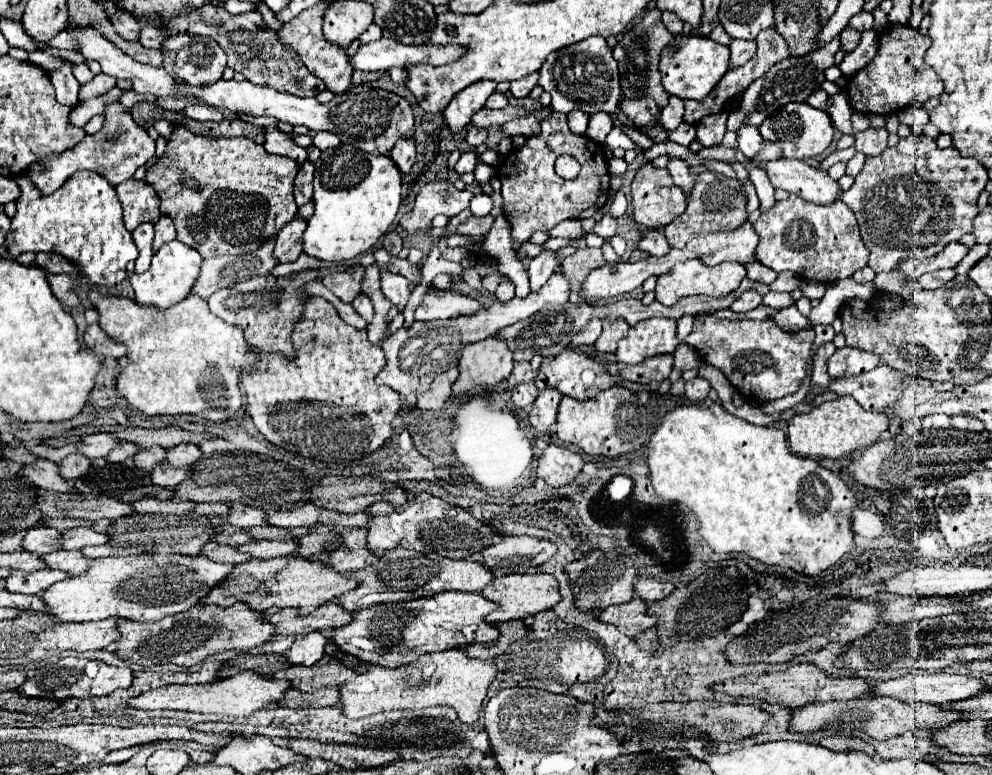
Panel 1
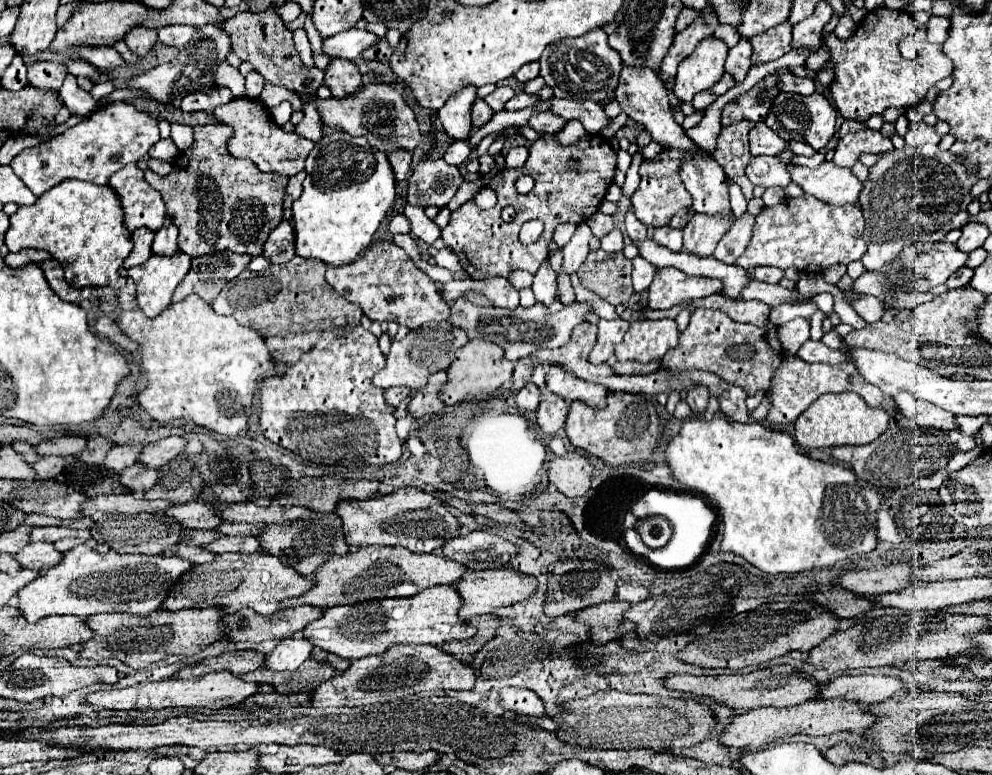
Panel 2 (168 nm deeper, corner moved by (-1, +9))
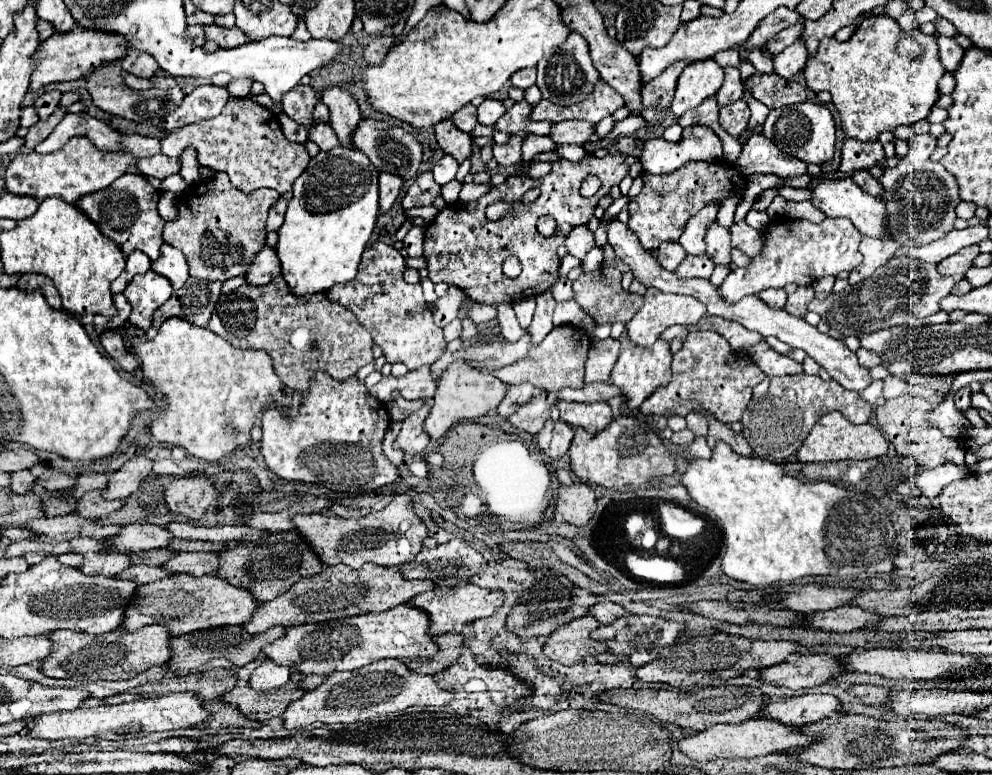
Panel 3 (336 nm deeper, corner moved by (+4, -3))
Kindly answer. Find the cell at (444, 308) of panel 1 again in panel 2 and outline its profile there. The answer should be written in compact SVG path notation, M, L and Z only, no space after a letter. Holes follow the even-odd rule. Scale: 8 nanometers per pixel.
M376 240L348 266L328 268L326 282L346 300L362 306L372 322L398 322L408 330L418 330L428 322L448 320L448 306L434 288L434 282L420 270L405 251L388 240Z

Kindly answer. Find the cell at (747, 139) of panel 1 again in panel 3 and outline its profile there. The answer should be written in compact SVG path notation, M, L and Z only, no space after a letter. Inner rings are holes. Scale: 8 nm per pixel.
M763 134L751 136L743 146L739 160L735 162L735 170L743 176L751 176L757 172L777 176L801 176L805 174L805 168L805 162L787 156Z

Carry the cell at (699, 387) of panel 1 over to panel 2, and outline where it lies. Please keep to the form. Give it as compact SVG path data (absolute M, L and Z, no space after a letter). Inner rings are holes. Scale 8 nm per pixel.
M698 386L686 394L686 402L694 414L704 414L704 410L708 408L708 400L710 400L710 394L702 386Z

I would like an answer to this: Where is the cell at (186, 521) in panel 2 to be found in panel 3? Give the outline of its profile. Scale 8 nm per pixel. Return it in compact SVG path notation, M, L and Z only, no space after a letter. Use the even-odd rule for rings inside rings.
M129 524L115 536L111 552L143 552L153 548L165 548L173 540L165 526L155 524Z

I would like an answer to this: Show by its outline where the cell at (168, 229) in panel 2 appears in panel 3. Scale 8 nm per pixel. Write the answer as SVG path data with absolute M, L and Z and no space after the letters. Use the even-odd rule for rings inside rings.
M171 244L161 246L161 254L151 264L151 268L153 268L153 272L165 276L173 284L173 290L181 288L185 284L185 280L189 278L189 270L187 270L187 262L185 262L183 252L179 252Z

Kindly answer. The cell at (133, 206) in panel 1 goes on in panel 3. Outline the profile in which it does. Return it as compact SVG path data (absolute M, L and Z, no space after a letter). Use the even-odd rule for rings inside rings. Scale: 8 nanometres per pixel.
M127 172L103 192L93 192L91 196L77 202L77 206L99 226L99 230L109 236L113 242L121 246L121 252L127 256L133 250L145 252L151 260L159 256L159 248L163 244L161 232L165 220L157 212L159 192L147 182L145 176Z

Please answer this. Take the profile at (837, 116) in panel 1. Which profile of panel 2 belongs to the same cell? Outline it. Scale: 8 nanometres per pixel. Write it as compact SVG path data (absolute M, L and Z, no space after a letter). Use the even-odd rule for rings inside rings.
M844 120L840 126L840 140L836 144L834 152L834 164L836 166L854 166L864 152L872 154L884 154L888 150L894 150L890 138L884 138L880 132L866 128L864 124L858 124L854 120Z

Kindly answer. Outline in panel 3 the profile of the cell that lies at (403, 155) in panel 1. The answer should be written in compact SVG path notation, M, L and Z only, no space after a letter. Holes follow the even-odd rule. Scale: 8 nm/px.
M379 174L379 210L387 212L395 198L399 196L399 190L403 186L403 178L399 178L397 174Z

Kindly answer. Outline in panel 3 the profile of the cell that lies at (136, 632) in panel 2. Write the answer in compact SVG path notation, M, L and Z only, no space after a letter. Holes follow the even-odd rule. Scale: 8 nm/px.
M153 624L145 626L137 632L127 632L123 628L109 632L109 634L87 634L87 632L73 632L73 630L55 630L49 634L51 640L55 640L55 652L43 660L41 672L51 678L75 678L75 680L131 680L133 676L153 668L163 666L171 660L171 634L165 626Z

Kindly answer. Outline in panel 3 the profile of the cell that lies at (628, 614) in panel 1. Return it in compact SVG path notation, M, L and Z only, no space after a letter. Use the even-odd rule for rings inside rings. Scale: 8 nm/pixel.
M591 616L573 620L561 628L557 628L545 642L545 654L565 666L573 666L585 662L587 658L595 658L597 654L607 652L609 648L591 638L591 632L599 628L599 622Z

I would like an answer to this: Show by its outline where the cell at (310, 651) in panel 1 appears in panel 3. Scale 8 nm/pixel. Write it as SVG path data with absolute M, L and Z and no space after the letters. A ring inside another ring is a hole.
M265 658L263 664L251 674L249 686L255 690L273 690L287 684L289 676L291 676L291 670L287 666L279 666L273 660Z

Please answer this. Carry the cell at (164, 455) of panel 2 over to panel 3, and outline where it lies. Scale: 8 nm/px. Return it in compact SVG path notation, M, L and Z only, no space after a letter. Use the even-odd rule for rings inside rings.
M135 456L127 460L117 472L109 476L109 486L105 490L105 498L127 498L131 496L139 484L151 474L153 460L145 456Z

